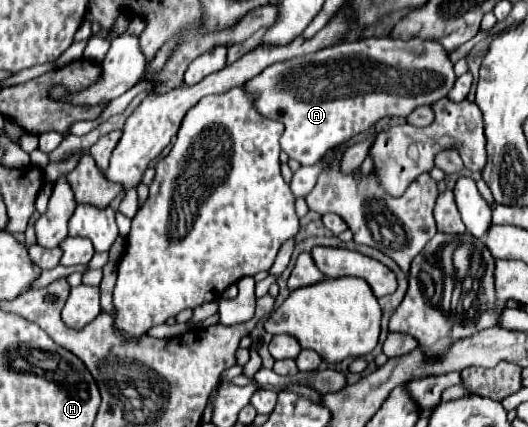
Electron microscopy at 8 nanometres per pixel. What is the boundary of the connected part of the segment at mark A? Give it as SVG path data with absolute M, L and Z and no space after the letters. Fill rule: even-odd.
M366 38L272 64L248 80L246 88L258 94L256 108L262 116L286 126L280 138L282 150L306 166L386 116L408 116L418 106L446 98L454 80L454 64L438 42Z

